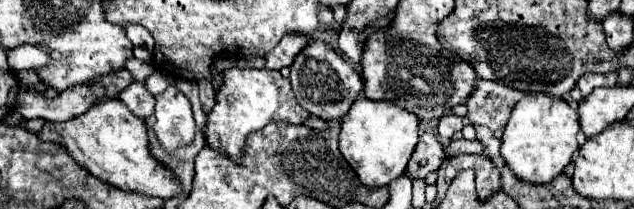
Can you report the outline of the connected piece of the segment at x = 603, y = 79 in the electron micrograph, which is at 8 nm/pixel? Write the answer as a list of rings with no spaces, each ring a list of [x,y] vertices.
[[[608,72],[608,74],[584,74],[576,82],[576,86],[582,92],[582,96],[588,96],[598,86],[614,86],[614,84],[616,84],[616,72]]]

